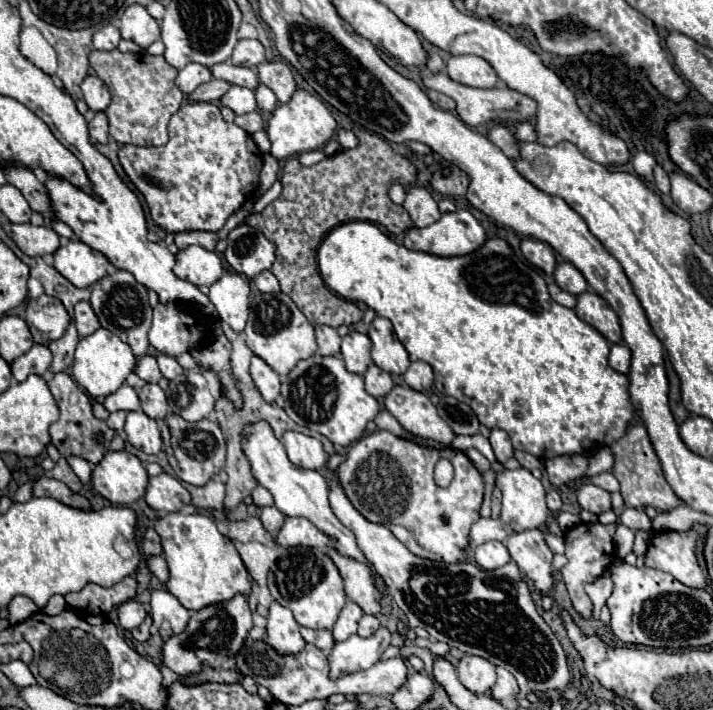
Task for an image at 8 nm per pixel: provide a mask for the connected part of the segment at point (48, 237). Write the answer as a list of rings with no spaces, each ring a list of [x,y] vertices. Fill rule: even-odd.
[[[3,222],[3,230],[27,256],[45,256],[59,248],[59,236],[49,226]]]

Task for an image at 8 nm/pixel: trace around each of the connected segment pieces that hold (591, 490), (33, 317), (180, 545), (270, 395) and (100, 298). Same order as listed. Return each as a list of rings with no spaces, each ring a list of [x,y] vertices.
[[[581,484],[577,490],[577,502],[583,510],[601,514],[611,508],[611,494],[595,484]]]
[[[47,294],[29,300],[25,316],[37,344],[49,344],[53,340],[59,340],[69,326],[69,314],[63,308],[61,300]]]
[[[169,514],[155,522],[155,530],[161,536],[163,554],[169,566],[169,592],[191,612],[205,606],[229,602],[235,594],[251,594],[251,574],[241,562],[235,544],[223,536],[215,522],[205,514]]]
[[[257,356],[251,360],[251,378],[261,392],[263,400],[269,404],[275,404],[279,398],[279,376]]]
[[[119,270],[115,274],[109,274],[109,276],[101,278],[99,282],[95,282],[91,286],[89,304],[95,310],[99,324],[105,330],[119,336],[125,344],[129,344],[135,356],[143,356],[149,350],[147,330],[151,326],[151,306],[149,306],[149,300],[147,300],[147,288],[143,284],[139,284],[133,278],[133,274]]]

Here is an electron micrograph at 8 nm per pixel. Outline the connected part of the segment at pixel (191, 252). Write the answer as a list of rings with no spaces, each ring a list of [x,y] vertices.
[[[189,246],[181,250],[175,258],[175,276],[195,286],[211,286],[223,276],[221,258],[215,252],[209,252],[201,246]]]

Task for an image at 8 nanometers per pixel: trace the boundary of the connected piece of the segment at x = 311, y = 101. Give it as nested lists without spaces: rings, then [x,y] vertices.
[[[298,89],[287,104],[279,104],[267,122],[267,136],[271,140],[271,154],[277,160],[323,148],[335,134],[337,122],[325,102],[307,90]]]

